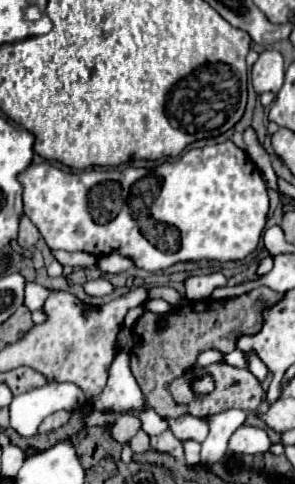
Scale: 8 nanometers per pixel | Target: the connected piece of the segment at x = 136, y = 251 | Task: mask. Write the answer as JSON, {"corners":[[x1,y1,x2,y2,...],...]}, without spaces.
{"corners":[[224,141,224,143,216,143,216,145,208,145,202,149,190,149,184,155,176,157,176,159,168,159,164,163,160,163,160,167,154,169,146,169,146,167,126,167,122,171,80,171,80,173,72,173,72,171,62,171,50,163,32,163,22,175,20,175,20,183,24,185,24,215,30,217,30,221,38,227,40,235,44,237,44,241,48,243,50,249,64,249,64,251,84,251,96,257,104,257,110,253,118,253,124,255,128,259,132,259,138,269,144,271,162,271,172,267,174,263,196,263,196,261,218,261,218,263,226,263,226,261,242,261,248,255,252,255,258,249,258,241,262,231,266,229,266,219,268,219,268,187,262,181,260,169,256,167,256,163,240,149,236,147,232,141]]}

